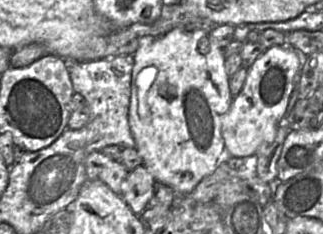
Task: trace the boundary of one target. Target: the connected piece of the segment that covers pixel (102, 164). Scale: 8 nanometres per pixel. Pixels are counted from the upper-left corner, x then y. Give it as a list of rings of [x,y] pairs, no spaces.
[[[94,151],[87,156],[85,167],[88,180],[100,180],[115,194],[122,194],[122,183],[129,173],[122,163]]]

